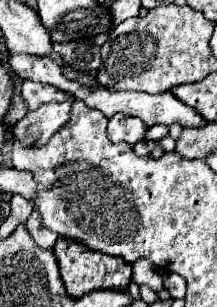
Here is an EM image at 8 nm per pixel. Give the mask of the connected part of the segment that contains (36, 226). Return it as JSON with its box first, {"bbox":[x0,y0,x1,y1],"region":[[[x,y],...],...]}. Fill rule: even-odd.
{"bbox":[27,212,57,248],"region":[[[33,212],[27,220],[27,226],[29,226],[29,232],[33,234],[33,240],[39,244],[39,246],[45,246],[45,248],[51,248],[55,242],[57,242],[57,234],[53,234],[49,228],[45,228],[41,222],[41,216],[37,212]]]}

